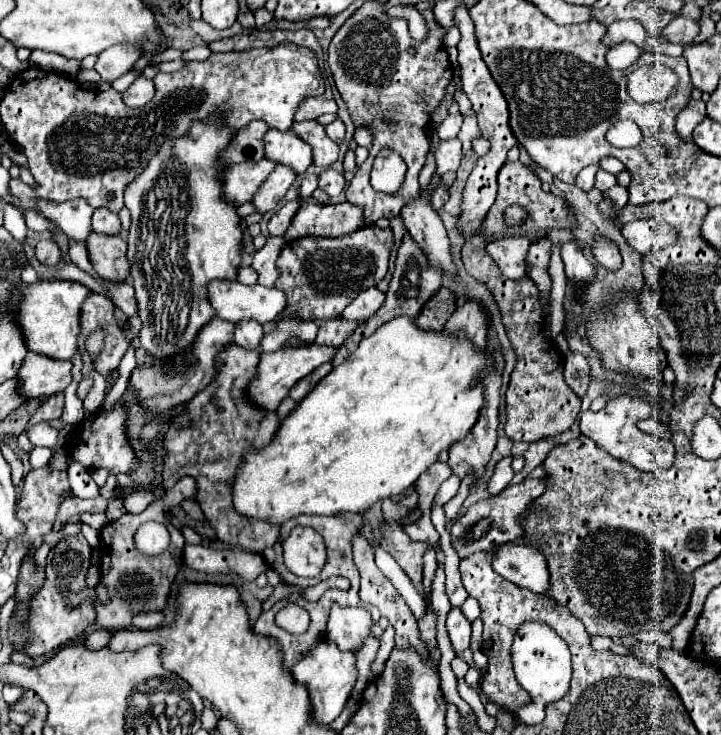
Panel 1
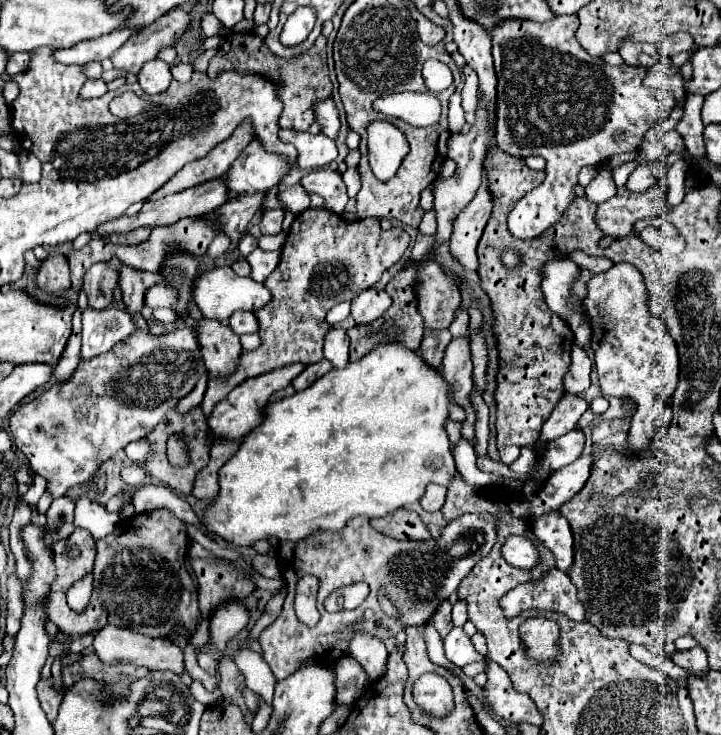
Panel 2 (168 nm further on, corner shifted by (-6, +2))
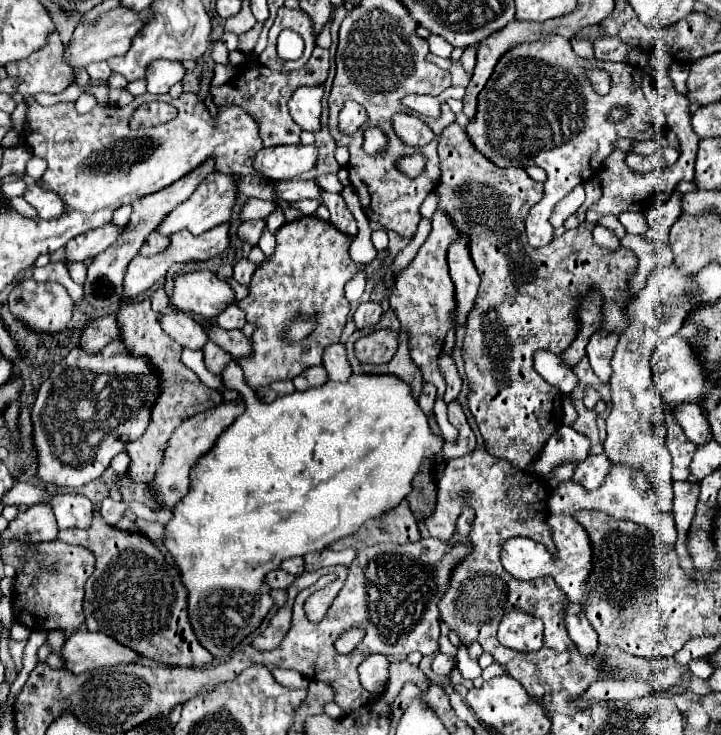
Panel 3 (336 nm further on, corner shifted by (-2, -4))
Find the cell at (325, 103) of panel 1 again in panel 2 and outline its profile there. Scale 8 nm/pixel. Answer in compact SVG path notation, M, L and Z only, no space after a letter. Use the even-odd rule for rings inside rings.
M234 32L232 36L226 38L224 46L210 60L208 76L216 78L216 76L222 74L222 70L234 70L234 72L242 72L246 76L256 74L256 76L268 78L276 86L278 98L284 104L278 126L282 130L290 128L290 130L302 130L304 132L314 122L312 104L316 100L324 100L326 96L332 94L332 82L328 78L328 66L326 66L326 38L318 36L316 44L304 56L294 58L294 60L280 60L278 56L272 56L272 52L268 52L268 48L264 48L262 40L264 38L254 36L254 34Z

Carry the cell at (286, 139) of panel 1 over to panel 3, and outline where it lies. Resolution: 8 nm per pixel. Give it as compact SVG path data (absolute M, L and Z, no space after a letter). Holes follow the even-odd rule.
M212 172L196 188L196 192L186 202L182 202L176 210L172 210L164 218L164 222L156 228L156 232L164 234L164 236L170 236L170 234L178 232L182 228L188 228L192 234L202 234L206 230L210 230L210 228L226 222L230 218L230 214L232 214L232 208L234 208L236 200L238 200L238 184L234 180L234 174L216 174L216 172Z

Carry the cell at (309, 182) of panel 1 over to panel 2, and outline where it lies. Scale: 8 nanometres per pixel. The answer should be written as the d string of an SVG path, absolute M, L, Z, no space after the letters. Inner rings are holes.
M300 184L282 190L278 194L278 200L284 204L284 210L292 212L292 214L300 214L300 212L304 212L304 208L310 206L308 192L304 192L304 188L300 188Z

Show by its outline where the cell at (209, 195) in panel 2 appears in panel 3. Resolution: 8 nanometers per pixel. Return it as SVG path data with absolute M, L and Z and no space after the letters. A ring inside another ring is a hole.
M104 224L96 230L90 230L88 234L80 234L72 238L66 244L66 262L72 262L72 260L82 262L86 258L94 258L96 254L106 250L112 242L116 242L116 238L120 238L122 232L124 232L124 226Z

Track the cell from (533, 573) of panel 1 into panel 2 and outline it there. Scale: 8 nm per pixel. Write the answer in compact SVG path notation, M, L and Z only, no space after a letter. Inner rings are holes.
M554 568L544 580L520 584L502 596L500 606L504 610L506 620L520 616L524 610L556 610L566 614L574 622L586 622L586 610L578 600L576 586L570 578Z

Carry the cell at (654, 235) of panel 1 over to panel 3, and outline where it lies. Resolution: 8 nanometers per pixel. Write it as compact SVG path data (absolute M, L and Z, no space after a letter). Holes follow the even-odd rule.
M624 212L618 216L620 223L626 228L628 234L644 235L648 230L648 224L645 216L639 212Z

